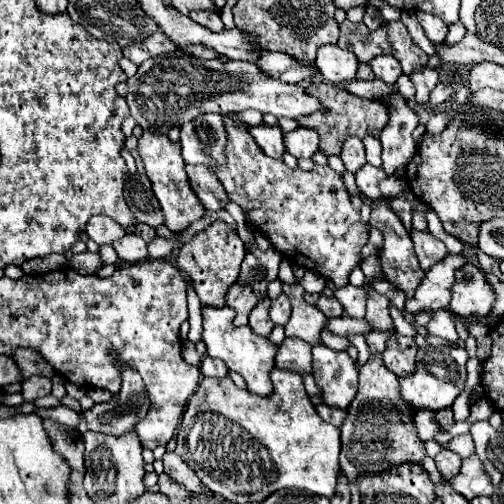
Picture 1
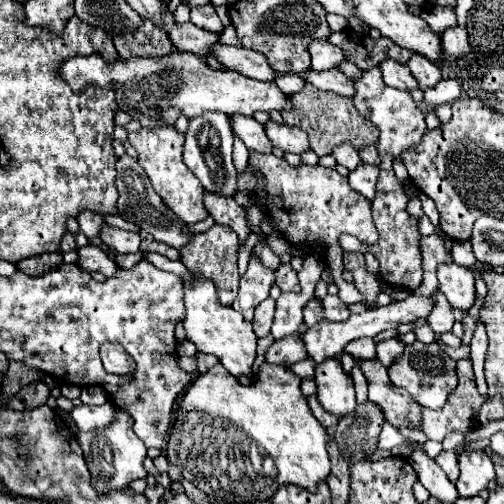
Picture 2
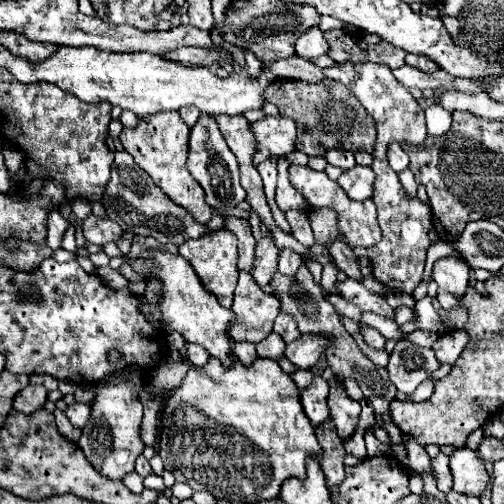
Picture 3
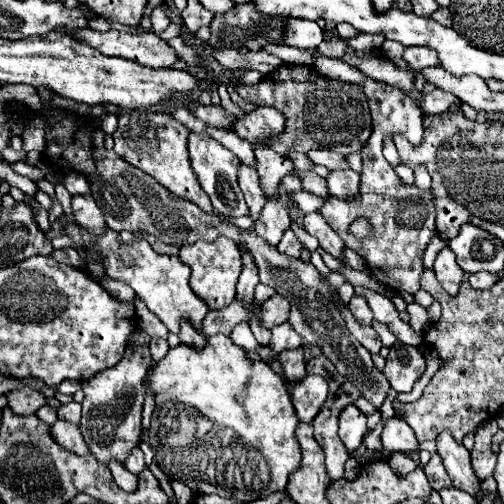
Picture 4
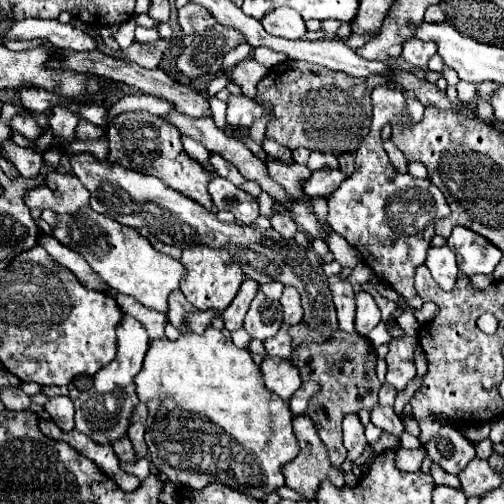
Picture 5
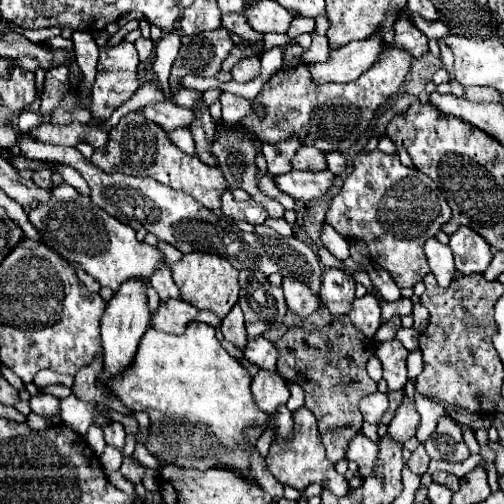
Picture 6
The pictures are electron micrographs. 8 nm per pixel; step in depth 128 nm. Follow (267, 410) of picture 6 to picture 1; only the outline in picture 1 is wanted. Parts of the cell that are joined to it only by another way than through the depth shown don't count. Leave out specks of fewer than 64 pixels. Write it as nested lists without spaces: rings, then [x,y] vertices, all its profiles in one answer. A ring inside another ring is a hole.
[[[450,254],[430,272],[426,272],[420,288],[412,298],[406,300],[404,308],[410,314],[418,312],[436,312],[446,308],[450,302],[450,286],[454,282],[454,272],[466,264],[462,254]],[[342,316],[342,318],[330,318],[324,328],[332,334],[338,334],[338,336],[354,336],[354,334],[368,334],[372,332],[372,328],[368,328],[368,322],[362,318],[362,320],[356,320],[356,318],[350,318],[350,316]]]

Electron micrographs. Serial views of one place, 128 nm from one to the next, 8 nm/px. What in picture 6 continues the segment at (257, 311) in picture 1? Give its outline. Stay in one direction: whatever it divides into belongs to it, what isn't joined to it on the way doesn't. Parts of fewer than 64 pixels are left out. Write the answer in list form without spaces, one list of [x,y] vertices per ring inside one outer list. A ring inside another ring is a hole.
[[[284,278],[282,280],[282,288],[284,288],[284,296],[286,296],[286,304],[292,312],[300,314],[300,316],[308,316],[314,310],[320,308],[322,300],[316,296],[316,292],[312,292],[312,288],[308,288],[304,282],[294,280],[294,278]],[[164,300],[160,302],[156,316],[152,316],[150,326],[168,334],[182,334],[184,326],[194,320],[196,308],[184,300]]]

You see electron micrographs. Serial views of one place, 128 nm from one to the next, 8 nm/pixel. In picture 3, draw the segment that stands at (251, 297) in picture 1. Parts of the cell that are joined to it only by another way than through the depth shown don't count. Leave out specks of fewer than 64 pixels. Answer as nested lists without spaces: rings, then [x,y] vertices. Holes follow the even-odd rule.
[[[272,236],[260,238],[256,246],[256,260],[254,260],[254,270],[252,270],[252,276],[260,288],[264,288],[270,282],[272,274],[278,270],[276,260],[278,260],[278,246],[274,238]]]

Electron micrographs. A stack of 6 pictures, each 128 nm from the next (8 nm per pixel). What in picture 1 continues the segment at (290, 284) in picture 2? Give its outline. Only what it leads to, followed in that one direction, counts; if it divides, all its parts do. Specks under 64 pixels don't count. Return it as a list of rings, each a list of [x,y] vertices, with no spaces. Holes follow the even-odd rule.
[[[296,282],[296,284],[282,284],[282,292],[290,298],[292,302],[292,316],[288,320],[288,324],[284,326],[286,336],[294,336],[294,338],[302,338],[310,344],[318,344],[320,340],[320,330],[326,322],[326,318],[322,316],[322,312],[316,306],[306,304],[304,300],[304,288]]]

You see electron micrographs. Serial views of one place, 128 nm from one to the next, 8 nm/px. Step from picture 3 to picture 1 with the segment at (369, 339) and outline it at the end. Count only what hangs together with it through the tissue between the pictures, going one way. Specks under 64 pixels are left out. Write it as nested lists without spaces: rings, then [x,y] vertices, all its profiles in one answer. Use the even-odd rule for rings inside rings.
[[[394,334],[386,340],[386,348],[382,352],[384,366],[396,376],[408,376],[416,370],[416,352],[418,346],[410,336]]]

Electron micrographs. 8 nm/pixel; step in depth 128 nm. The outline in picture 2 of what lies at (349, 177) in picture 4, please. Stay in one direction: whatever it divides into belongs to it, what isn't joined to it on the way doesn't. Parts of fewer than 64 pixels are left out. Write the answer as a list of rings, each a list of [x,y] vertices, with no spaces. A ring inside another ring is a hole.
[[[360,164],[356,170],[348,174],[348,184],[352,190],[360,192],[368,200],[374,198],[376,192],[376,182],[378,182],[378,168],[370,164]]]

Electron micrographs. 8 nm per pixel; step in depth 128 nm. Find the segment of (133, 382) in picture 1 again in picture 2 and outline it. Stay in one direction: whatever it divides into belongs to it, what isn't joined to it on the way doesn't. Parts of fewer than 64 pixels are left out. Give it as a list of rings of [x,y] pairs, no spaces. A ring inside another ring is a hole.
[[[102,344],[100,346],[100,358],[104,362],[104,368],[114,374],[130,374],[134,370],[134,360],[124,352],[120,344]],[[104,404],[104,406],[74,406],[70,416],[74,418],[76,426],[80,430],[100,430],[104,426],[108,426],[114,420],[114,406],[112,404]]]

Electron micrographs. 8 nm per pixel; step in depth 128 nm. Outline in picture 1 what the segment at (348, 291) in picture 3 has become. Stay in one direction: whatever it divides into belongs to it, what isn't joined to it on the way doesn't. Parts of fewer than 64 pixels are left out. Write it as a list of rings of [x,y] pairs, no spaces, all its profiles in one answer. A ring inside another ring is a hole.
[[[224,116],[224,122],[226,122],[226,132],[228,132],[228,144],[226,144],[228,164],[216,168],[216,176],[220,178],[230,200],[242,206],[246,220],[256,230],[264,232],[270,238],[272,246],[278,252],[286,254],[284,256],[286,260],[322,274],[326,280],[332,280],[336,288],[346,286],[350,270],[360,264],[360,248],[368,242],[370,228],[362,222],[360,210],[352,206],[350,192],[346,190],[342,176],[336,174],[330,166],[314,166],[312,172],[304,172],[296,168],[294,172],[282,160],[264,156],[264,152],[260,152],[260,148],[248,134],[246,124],[240,124],[232,120],[230,116]]]

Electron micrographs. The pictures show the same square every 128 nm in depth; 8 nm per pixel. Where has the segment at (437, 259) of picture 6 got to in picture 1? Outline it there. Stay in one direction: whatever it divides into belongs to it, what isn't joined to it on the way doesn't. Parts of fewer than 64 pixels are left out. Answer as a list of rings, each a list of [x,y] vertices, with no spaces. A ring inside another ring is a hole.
[[[464,264],[456,270],[452,284],[450,310],[458,316],[486,316],[492,310],[494,292],[486,282],[484,272],[474,264]]]

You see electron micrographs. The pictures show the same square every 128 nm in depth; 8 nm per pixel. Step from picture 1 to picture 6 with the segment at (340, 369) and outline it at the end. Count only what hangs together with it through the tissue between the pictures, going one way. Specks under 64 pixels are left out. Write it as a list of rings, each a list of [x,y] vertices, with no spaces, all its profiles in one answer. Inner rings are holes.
[[[358,432],[356,438],[350,442],[350,450],[346,458],[358,464],[360,476],[374,476],[374,468],[378,460],[378,444],[368,440],[362,432]]]

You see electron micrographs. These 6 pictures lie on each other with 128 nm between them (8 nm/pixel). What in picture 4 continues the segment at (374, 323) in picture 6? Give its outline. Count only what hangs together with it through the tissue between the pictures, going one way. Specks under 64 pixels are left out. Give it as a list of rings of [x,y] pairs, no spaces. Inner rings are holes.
[[[352,296],[352,300],[350,300],[348,306],[350,306],[354,318],[356,318],[360,324],[364,324],[364,326],[372,326],[374,316],[372,316],[372,310],[368,308],[368,302],[364,300],[364,296]]]

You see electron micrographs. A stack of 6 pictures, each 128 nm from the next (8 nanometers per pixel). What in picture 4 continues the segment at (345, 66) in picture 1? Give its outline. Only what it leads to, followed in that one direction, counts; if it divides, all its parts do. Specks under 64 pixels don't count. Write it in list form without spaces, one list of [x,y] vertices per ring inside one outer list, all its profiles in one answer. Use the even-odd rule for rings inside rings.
[[[288,18],[284,24],[284,42],[294,48],[316,52],[318,44],[322,42],[322,28],[310,20]]]

